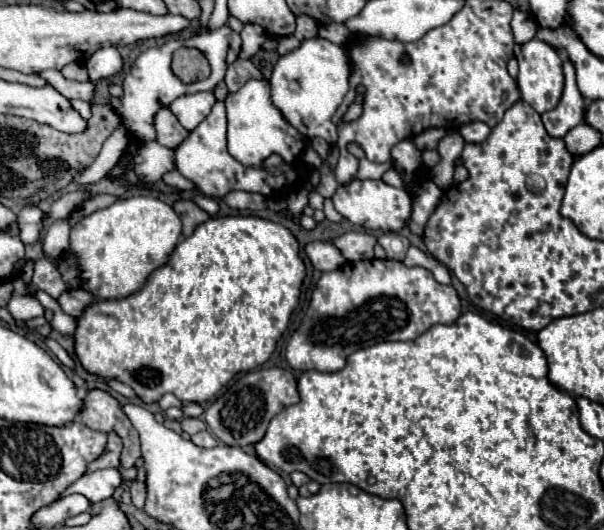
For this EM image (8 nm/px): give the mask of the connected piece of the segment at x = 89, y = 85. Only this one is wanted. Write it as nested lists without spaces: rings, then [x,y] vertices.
[[[54,70],[52,74],[47,74],[45,71],[42,71],[39,75],[50,85],[54,85],[67,99],[80,99],[90,102],[90,99],[95,94],[95,87],[92,82],[70,81],[70,79],[66,79],[58,70]]]

